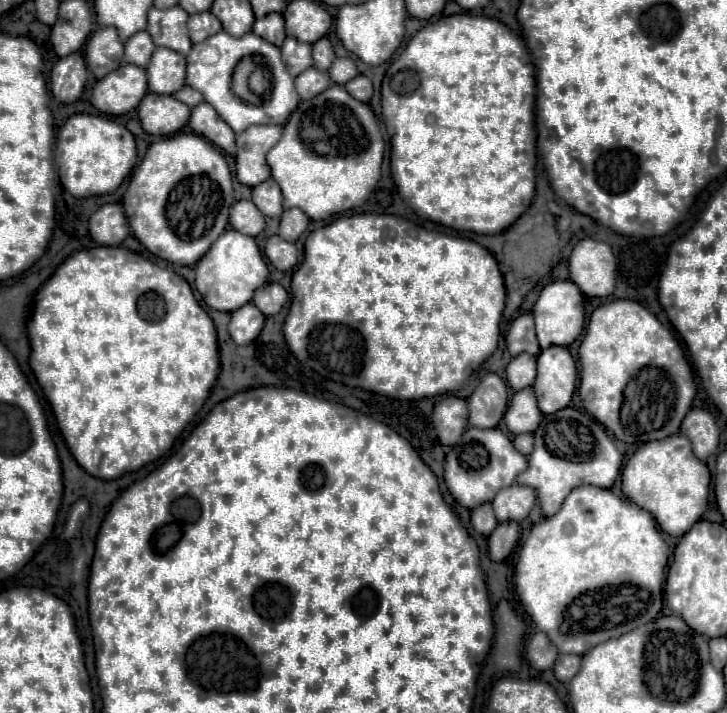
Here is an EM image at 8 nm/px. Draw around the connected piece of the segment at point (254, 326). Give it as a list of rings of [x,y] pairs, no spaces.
[[[247,303],[231,313],[229,333],[237,345],[249,345],[253,339],[259,337],[263,323],[265,315],[253,303]]]

